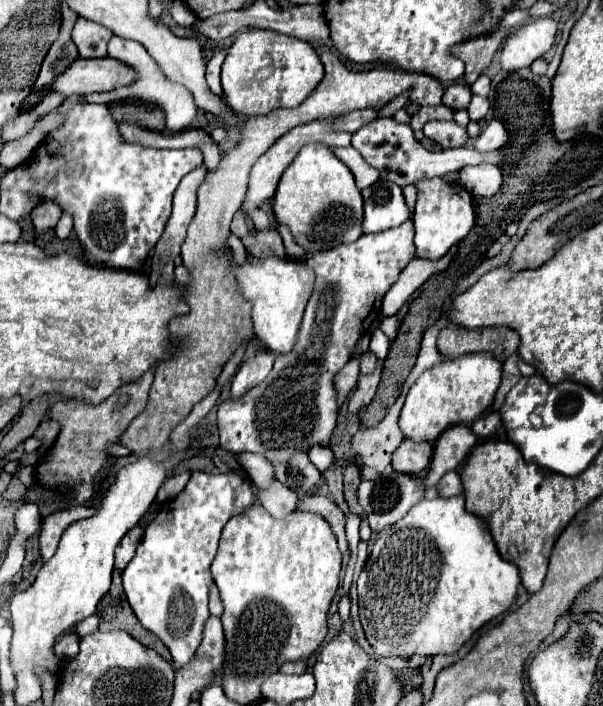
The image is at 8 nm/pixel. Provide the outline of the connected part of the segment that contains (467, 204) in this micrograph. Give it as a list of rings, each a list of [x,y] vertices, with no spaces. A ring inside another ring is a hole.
[[[433,177],[427,181],[417,181],[419,189],[413,221],[415,221],[415,247],[417,257],[421,259],[441,259],[457,241],[461,241],[475,223],[473,197],[461,187],[443,181],[441,177]]]

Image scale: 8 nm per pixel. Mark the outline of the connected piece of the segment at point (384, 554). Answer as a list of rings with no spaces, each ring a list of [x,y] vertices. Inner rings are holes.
[[[463,495],[451,499],[421,499],[401,521],[379,533],[365,561],[357,581],[361,625],[377,657],[409,659],[413,655],[451,655],[457,653],[479,627],[513,605],[519,585],[519,569],[499,557],[487,525],[465,509]]]

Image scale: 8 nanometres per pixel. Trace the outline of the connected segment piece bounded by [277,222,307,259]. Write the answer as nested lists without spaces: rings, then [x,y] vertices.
[[[277,222],[277,229],[283,239],[286,254],[296,259],[305,259],[307,253],[294,241],[289,228]]]

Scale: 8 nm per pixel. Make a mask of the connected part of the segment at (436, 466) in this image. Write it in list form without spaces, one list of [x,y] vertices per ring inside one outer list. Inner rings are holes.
[[[455,425],[447,429],[435,443],[433,461],[425,477],[425,489],[435,487],[447,471],[457,469],[467,459],[467,453],[473,449],[475,443],[477,437],[471,433],[467,425]]]

